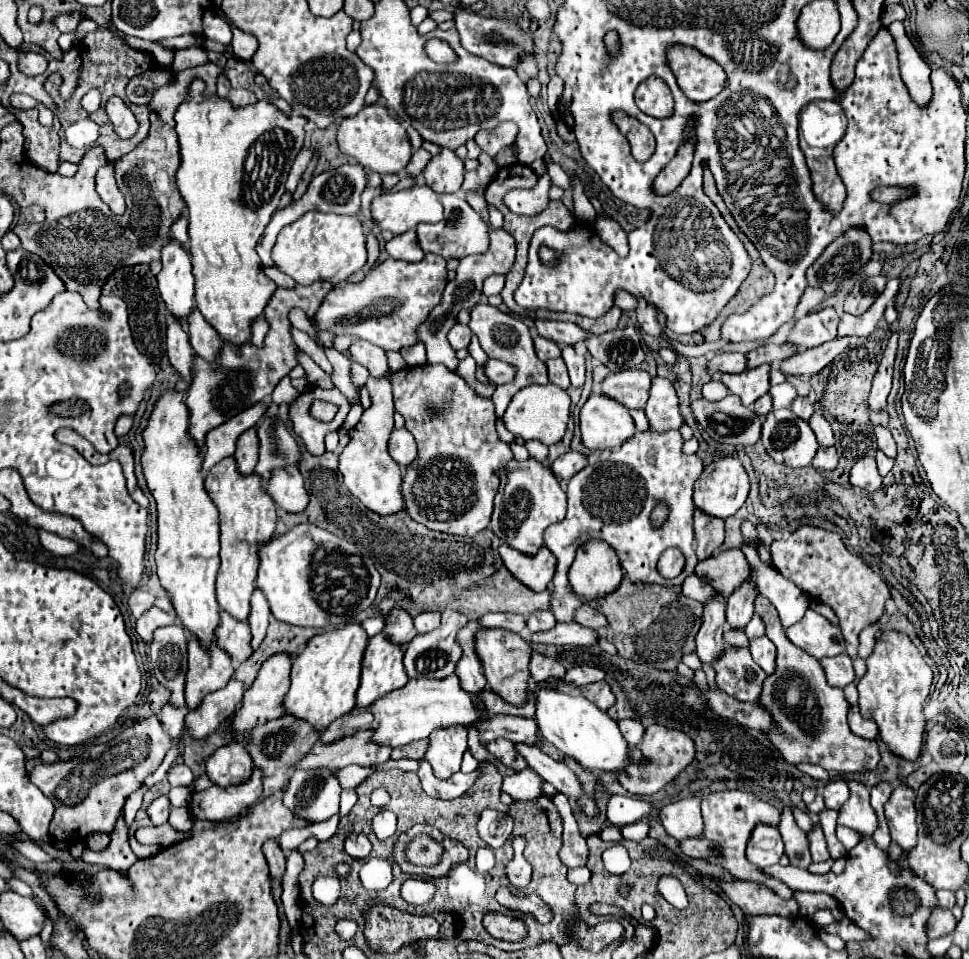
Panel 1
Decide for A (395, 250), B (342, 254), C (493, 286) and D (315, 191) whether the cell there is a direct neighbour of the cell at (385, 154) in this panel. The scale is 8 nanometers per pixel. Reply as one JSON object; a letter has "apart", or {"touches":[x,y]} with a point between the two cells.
{"A":"apart","B":"apart","C":"apart","D":{"touches":[361,165]}}

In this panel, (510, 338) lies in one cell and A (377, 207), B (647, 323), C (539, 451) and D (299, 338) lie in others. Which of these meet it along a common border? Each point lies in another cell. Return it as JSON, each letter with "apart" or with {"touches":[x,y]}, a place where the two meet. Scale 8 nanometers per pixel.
{"A":"apart","B":"apart","C":"apart","D":"apart"}

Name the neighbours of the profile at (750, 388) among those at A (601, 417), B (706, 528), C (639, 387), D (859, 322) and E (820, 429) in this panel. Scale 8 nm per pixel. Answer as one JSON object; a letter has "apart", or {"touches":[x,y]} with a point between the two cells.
{"A":"apart","B":"apart","C":"apart","D":"apart","E":"apart"}

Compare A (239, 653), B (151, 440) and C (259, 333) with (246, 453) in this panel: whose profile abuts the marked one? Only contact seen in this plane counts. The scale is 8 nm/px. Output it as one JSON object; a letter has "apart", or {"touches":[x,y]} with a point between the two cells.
{"A":"apart","B":"apart","C":"apart"}

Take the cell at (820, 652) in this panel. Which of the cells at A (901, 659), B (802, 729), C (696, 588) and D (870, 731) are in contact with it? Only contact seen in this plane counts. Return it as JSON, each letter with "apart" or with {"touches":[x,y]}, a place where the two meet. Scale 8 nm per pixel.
{"A":"apart","B":{"touches":[799,648]},"C":"apart","D":"apart"}

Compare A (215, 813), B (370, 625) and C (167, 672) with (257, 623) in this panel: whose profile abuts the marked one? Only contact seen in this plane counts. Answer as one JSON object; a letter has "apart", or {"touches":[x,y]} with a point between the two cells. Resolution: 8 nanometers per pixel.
{"A":"apart","B":"apart","C":"apart"}

